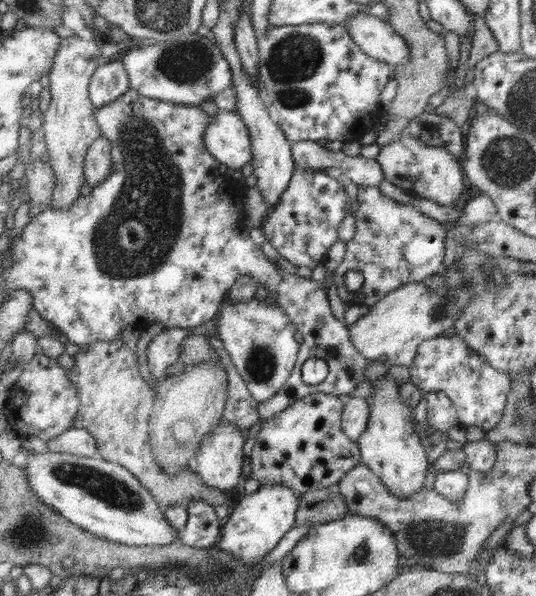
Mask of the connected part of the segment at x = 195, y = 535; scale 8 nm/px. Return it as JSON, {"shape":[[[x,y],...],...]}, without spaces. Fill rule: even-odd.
{"shape":[[[192,500],[188,505],[189,520],[179,530],[179,541],[184,545],[214,550],[223,532],[223,521],[218,519],[214,505]]]}

